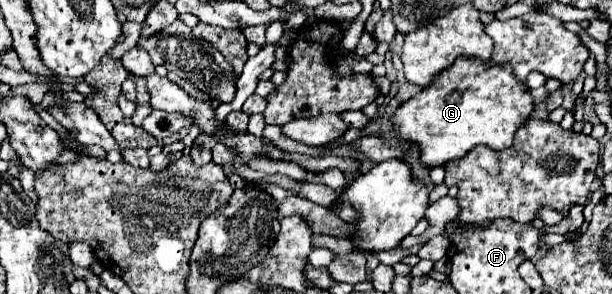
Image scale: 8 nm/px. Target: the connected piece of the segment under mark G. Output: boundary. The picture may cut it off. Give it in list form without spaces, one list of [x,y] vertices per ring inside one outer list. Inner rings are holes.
[[[461,57],[451,69],[445,69],[439,77],[435,77],[435,85],[431,85],[431,89],[423,89],[419,95],[409,99],[395,111],[393,127],[401,139],[407,139],[421,147],[421,163],[425,167],[437,167],[445,165],[451,159],[465,157],[477,145],[487,145],[495,151],[507,149],[513,141],[515,131],[531,117],[533,109],[535,101],[529,93],[529,87],[513,75],[511,67],[497,65],[493,61],[475,61]]]

